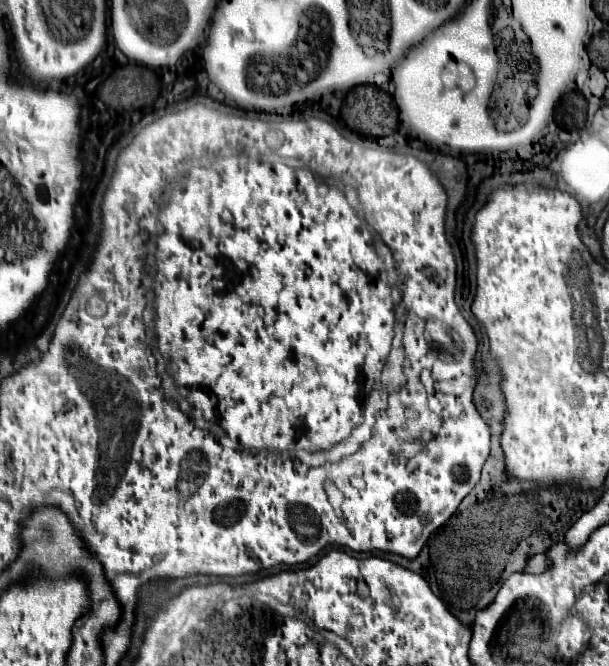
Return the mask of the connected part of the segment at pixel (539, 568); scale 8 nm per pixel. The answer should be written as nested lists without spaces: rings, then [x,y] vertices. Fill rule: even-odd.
[[[544,550],[544,552],[540,552],[540,554],[530,556],[530,560],[528,560],[524,572],[542,574],[542,572],[546,572],[550,566],[552,566],[552,560],[550,560],[550,556],[548,556],[548,550]]]

